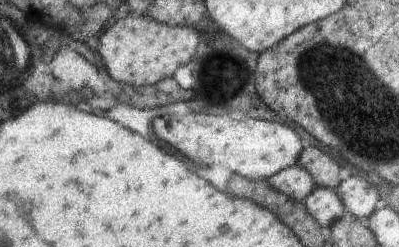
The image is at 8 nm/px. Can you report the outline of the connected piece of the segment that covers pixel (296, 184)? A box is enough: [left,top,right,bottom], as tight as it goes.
[266,164,315,202]

